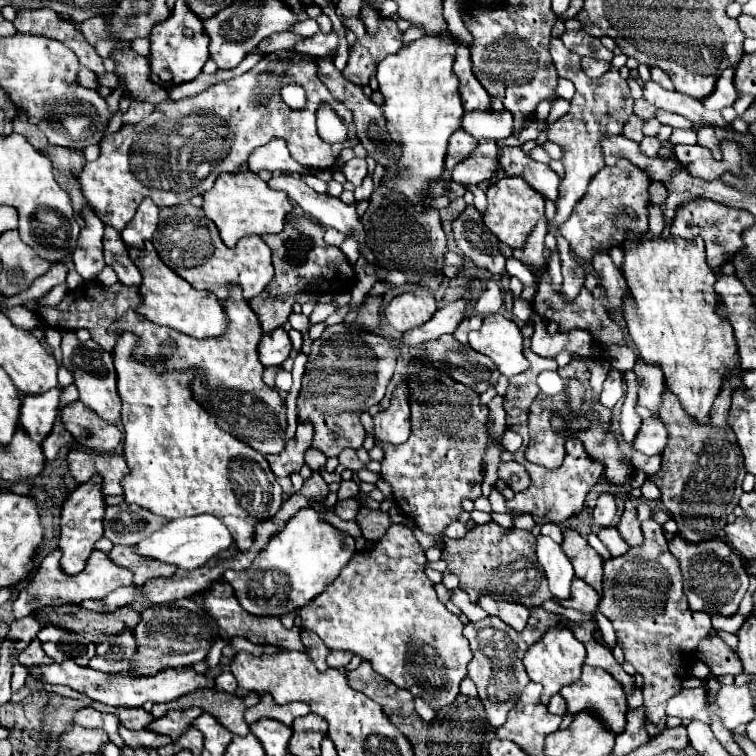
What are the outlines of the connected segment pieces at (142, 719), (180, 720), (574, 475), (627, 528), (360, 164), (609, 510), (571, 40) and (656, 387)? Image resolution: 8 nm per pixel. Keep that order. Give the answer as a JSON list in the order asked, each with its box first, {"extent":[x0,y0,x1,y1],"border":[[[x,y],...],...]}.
[{"extent":[82,698,154,730],"border":[[[82,698],[88,706],[92,706],[94,710],[98,712],[110,712],[110,714],[116,714],[120,724],[126,726],[128,730],[144,730],[154,718],[152,714],[148,714],[146,710],[142,708],[114,708],[114,706],[106,706],[102,702],[94,702],[94,700],[88,700],[88,698]]]},{"extent":[150,708,202,742],"border":[[[188,708],[188,710],[174,710],[174,712],[166,712],[166,716],[154,720],[150,724],[150,730],[156,734],[166,734],[172,738],[172,742],[176,742],[180,738],[180,734],[190,726],[190,722],[200,716],[202,710],[200,708]]]},{"extent":[506,436,604,524],"border":[[[568,436],[564,448],[566,448],[564,464],[560,468],[556,468],[556,470],[548,470],[548,468],[530,464],[524,458],[524,448],[514,452],[514,460],[518,464],[522,464],[526,468],[526,472],[530,474],[530,488],[524,490],[524,492],[516,492],[512,500],[506,500],[506,506],[508,506],[510,512],[532,514],[534,520],[540,522],[540,524],[546,524],[546,522],[560,524],[560,522],[568,520],[570,516],[574,516],[574,514],[578,514],[582,510],[590,488],[600,480],[604,468],[602,468],[602,464],[590,460],[584,444],[574,436]]]},{"extent":[616,502,642,546],"border":[[[626,502],[624,514],[622,514],[616,528],[618,528],[620,536],[624,536],[624,540],[630,546],[640,546],[642,544],[642,530],[640,530],[640,522],[636,518],[636,508],[634,508],[632,502]]]},{"extent":[342,158,366,186],"border":[[[352,158],[342,166],[342,172],[346,176],[348,182],[352,182],[354,186],[360,186],[362,180],[366,178],[366,160],[360,158]]]},{"extent":[592,492,617,526],"border":[[[604,492],[598,496],[596,500],[596,508],[592,512],[594,520],[600,524],[600,526],[612,526],[612,520],[614,520],[614,514],[616,514],[617,506],[612,494]]]},{"extent":[562,30,614,62],"border":[[[566,30],[562,34],[564,46],[572,52],[576,52],[578,56],[590,56],[594,60],[604,60],[604,62],[612,62],[614,54],[610,50],[606,50],[598,38],[592,38],[588,32],[580,32],[580,30]]]},{"extent":[634,360,664,418],"border":[[[638,360],[634,366],[634,374],[640,382],[638,404],[646,406],[654,414],[654,418],[660,418],[658,408],[662,404],[662,392],[664,392],[664,376],[660,368],[654,368],[650,364],[644,364],[644,360]]]}]

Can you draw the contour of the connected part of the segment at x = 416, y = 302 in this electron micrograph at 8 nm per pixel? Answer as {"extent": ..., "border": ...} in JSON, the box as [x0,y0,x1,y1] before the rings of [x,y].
{"extent":[384,290,438,332],"border":[[[416,290],[392,298],[392,302],[384,308],[384,316],[392,328],[396,328],[398,332],[406,332],[426,324],[426,320],[434,316],[434,310],[438,310],[436,298],[424,290]]]}

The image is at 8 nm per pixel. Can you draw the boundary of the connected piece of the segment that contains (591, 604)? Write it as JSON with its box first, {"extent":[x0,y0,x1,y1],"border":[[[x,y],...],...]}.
{"extent":[558,578,600,614],"border":[[[574,578],[572,580],[572,588],[570,588],[570,598],[568,600],[560,600],[558,604],[564,606],[564,608],[578,610],[582,614],[594,614],[596,606],[598,606],[598,600],[600,600],[600,596],[592,586],[588,586],[580,578]]]}

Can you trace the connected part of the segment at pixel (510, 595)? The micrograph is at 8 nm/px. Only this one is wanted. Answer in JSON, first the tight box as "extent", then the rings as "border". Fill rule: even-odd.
{"extent":[442,522,552,608],"border":[[[496,522],[476,526],[460,540],[446,540],[442,560],[448,564],[448,572],[460,580],[460,590],[470,596],[470,602],[478,602],[480,596],[494,596],[494,600],[510,600],[534,608],[552,600],[542,566],[536,560],[536,538],[528,530],[502,530]]]}

